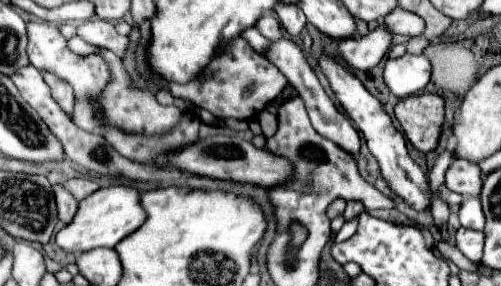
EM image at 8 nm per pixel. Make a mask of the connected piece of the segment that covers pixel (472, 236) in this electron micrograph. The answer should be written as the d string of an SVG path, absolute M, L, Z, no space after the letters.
M459 229L457 231L457 247L461 249L461 253L473 261L479 263L481 261L481 253L483 253L483 233L481 231L469 231L469 229Z

